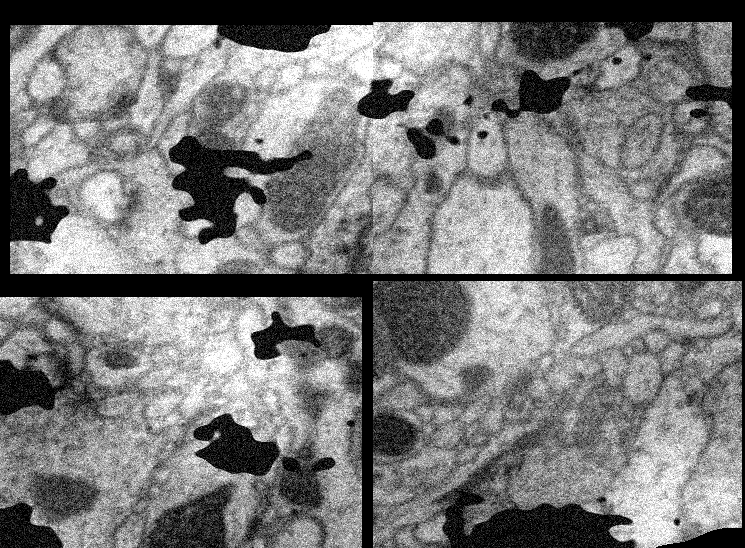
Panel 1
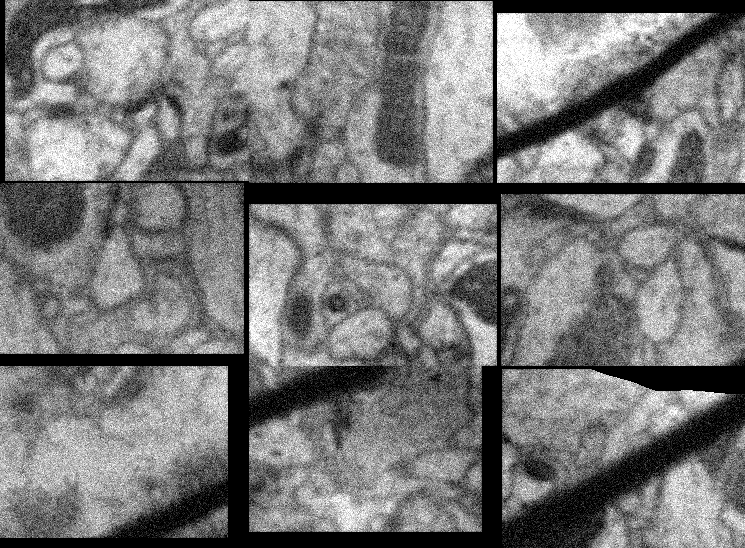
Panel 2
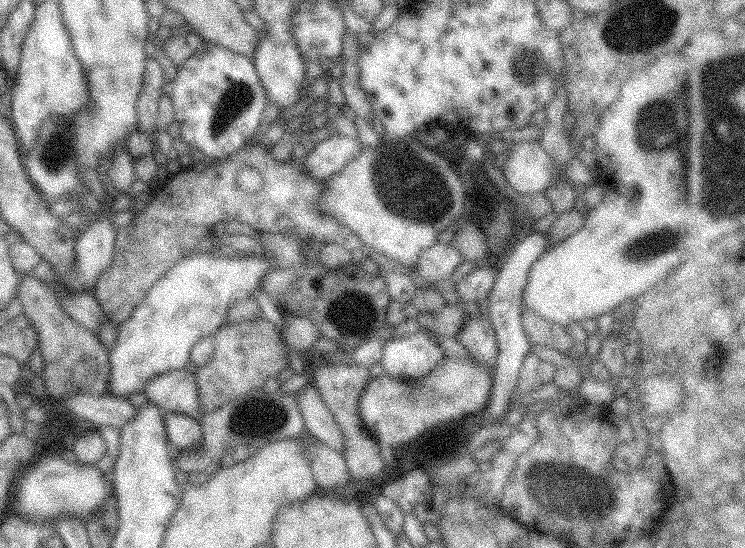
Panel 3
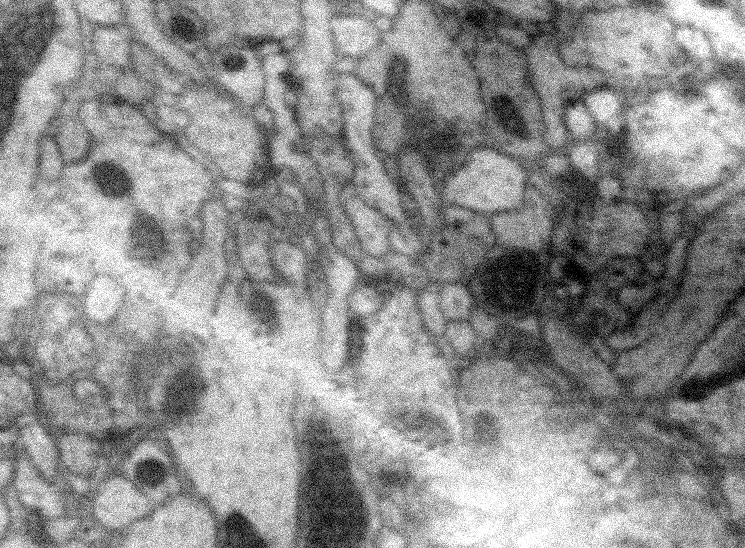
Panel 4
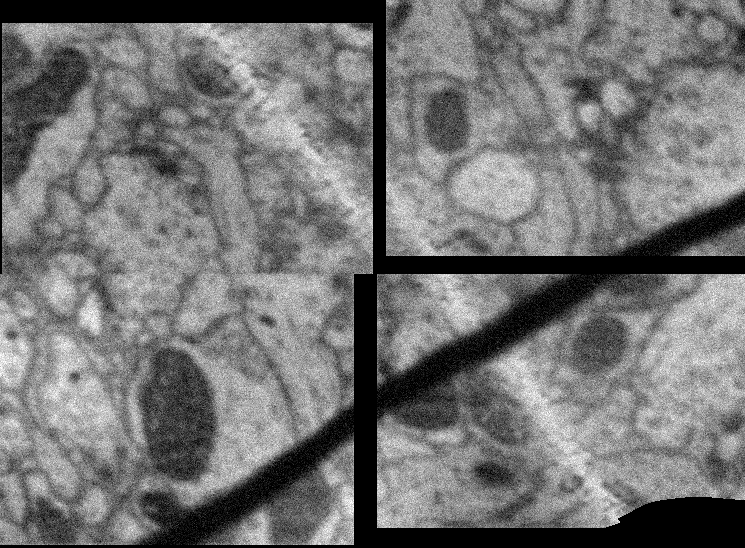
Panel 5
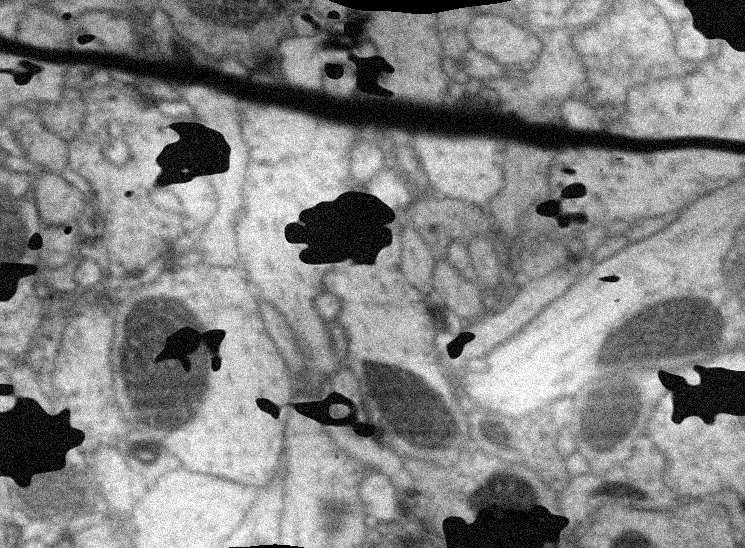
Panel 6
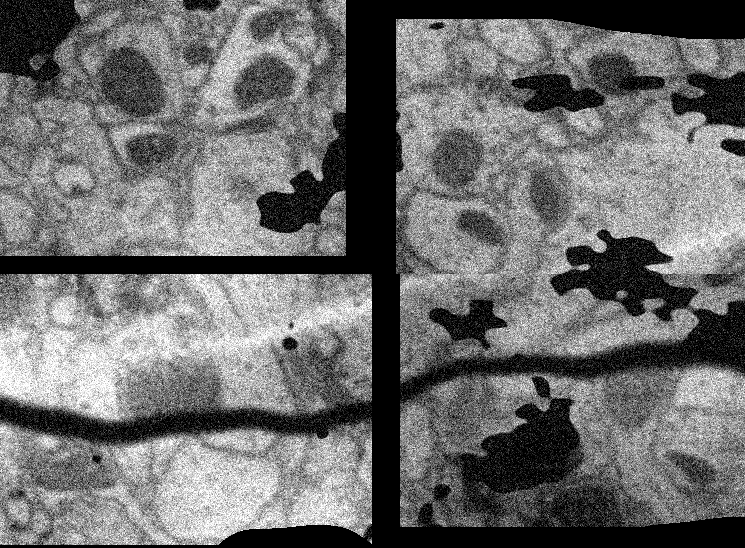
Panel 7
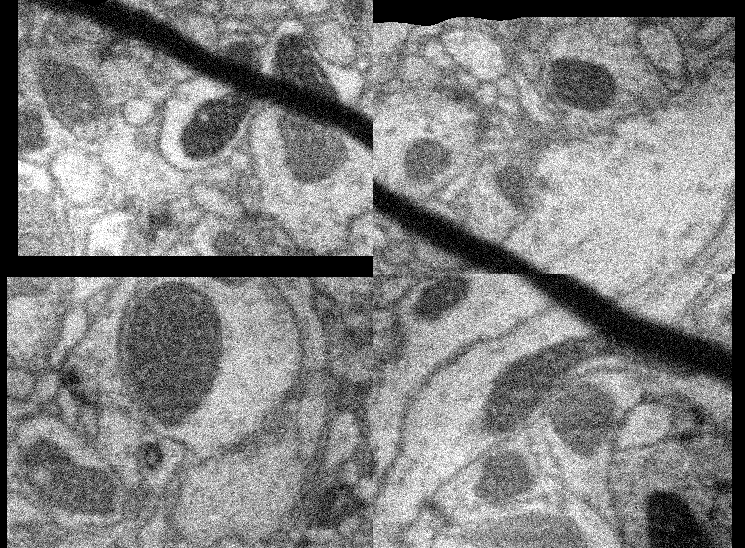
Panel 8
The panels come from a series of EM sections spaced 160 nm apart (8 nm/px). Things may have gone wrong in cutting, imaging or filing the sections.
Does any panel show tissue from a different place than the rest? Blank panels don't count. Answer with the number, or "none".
3

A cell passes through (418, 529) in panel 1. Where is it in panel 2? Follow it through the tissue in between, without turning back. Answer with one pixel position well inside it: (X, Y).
(351, 518)

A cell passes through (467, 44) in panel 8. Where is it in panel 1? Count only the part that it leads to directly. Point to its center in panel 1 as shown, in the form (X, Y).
(192, 33)

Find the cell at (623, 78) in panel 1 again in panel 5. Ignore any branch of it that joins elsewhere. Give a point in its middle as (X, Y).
(90, 317)

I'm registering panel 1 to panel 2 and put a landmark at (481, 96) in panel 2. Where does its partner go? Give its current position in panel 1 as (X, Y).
(493, 222)

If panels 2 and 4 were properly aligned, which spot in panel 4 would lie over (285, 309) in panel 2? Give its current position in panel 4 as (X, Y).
(199, 487)

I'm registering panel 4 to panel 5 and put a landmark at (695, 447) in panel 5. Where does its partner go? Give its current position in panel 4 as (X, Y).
(704, 496)

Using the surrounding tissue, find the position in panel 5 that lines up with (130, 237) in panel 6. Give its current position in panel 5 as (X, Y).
(126, 281)

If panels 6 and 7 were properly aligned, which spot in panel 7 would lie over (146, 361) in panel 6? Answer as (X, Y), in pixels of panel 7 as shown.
(159, 396)

